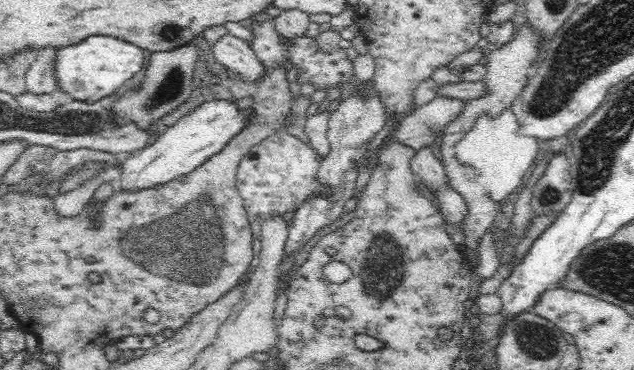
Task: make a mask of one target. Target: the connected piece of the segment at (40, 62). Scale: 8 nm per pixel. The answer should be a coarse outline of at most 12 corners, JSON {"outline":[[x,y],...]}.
{"outline":[[54,48],[39,49],[24,73],[26,91],[54,92]]}

